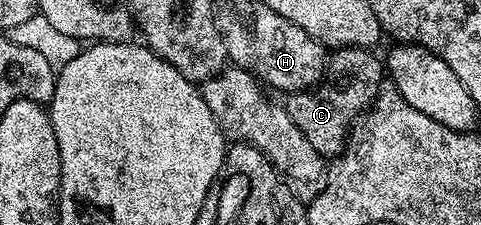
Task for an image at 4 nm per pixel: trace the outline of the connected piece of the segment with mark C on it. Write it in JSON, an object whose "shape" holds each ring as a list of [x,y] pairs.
{"shape":[[[366,47],[338,48],[329,59],[329,71],[335,74],[335,80],[328,87],[319,85],[286,96],[285,110],[293,125],[305,133],[305,141],[309,141],[309,145],[313,145],[319,155],[338,156],[347,146],[347,133],[353,120],[362,116],[378,98],[379,89],[385,83],[385,63],[375,53]]]}

